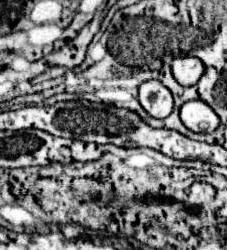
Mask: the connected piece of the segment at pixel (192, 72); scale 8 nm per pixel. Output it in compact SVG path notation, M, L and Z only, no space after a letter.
M177 57L171 63L171 71L177 83L181 83L181 87L191 87L203 75L203 63L195 57Z

